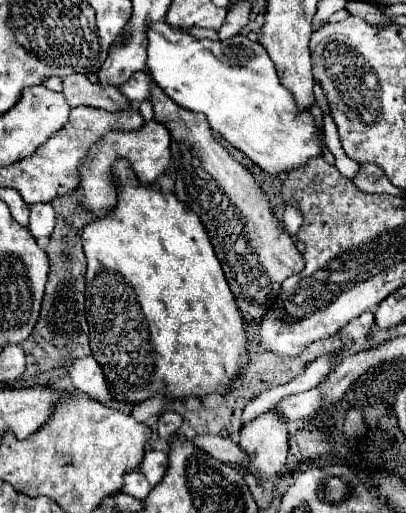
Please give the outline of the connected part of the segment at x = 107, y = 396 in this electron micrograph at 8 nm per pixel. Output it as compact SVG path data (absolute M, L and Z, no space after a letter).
M84 357L84 359L74 361L68 375L78 391L88 393L90 397L104 401L104 403L108 403L116 409L122 409L122 411L132 409L132 405L118 403L118 399L114 399L114 391L110 391L110 383L106 383L106 377L102 375L102 369L98 367L94 357Z

